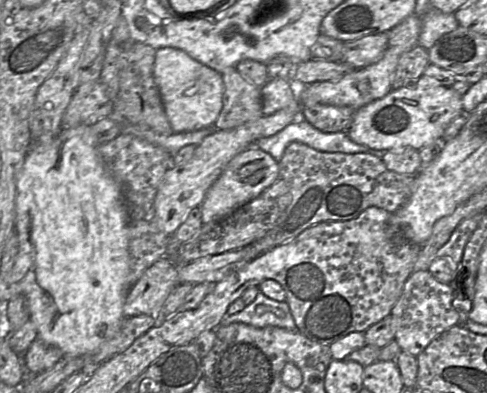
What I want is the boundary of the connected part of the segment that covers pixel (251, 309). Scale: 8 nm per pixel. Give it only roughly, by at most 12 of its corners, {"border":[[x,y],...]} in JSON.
{"border":[[261,291],[241,312],[220,326],[244,323],[257,328],[297,327],[287,302]]}

